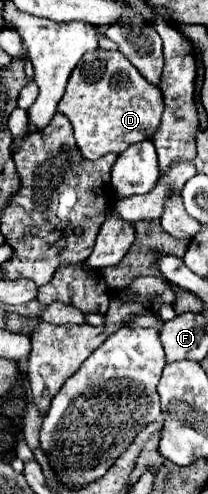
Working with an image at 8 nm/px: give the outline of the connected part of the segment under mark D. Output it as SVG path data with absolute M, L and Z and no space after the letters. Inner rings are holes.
M94 49L84 53L72 71L58 113L68 117L80 153L92 161L106 153L122 153L130 143L152 139L160 127L162 107L160 89L150 87L120 51Z

